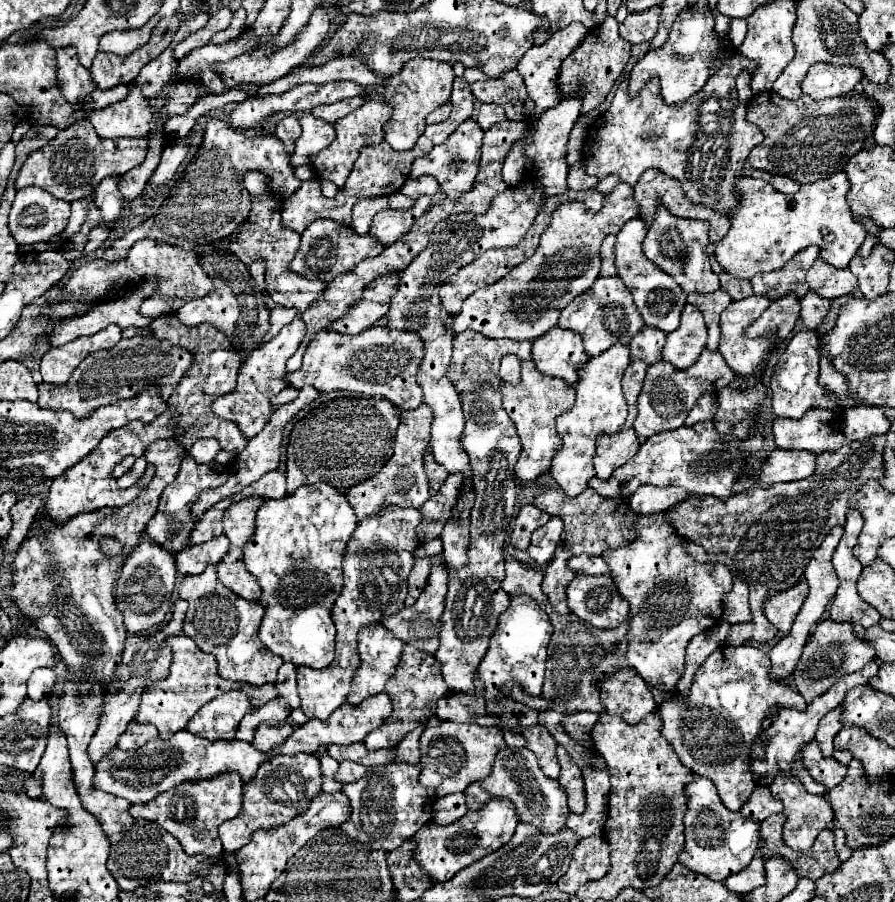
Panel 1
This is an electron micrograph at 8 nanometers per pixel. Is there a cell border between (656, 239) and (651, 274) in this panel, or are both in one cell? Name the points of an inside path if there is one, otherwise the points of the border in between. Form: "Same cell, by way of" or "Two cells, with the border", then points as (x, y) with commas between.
Two cells, with the border (648, 228), (647, 236), (642, 244), (645, 257), (657, 265), (657, 267), (660, 267), (665, 273), (669, 273), (687, 295)

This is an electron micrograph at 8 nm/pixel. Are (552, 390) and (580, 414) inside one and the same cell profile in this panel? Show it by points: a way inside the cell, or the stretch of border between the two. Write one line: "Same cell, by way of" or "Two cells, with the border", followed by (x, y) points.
Two cells, with the border (550, 472), (554, 456), (557, 455), (562, 447), (561, 436), (557, 433), (556, 420), (563, 413), (571, 411), (573, 408), (576, 401), (574, 386)

